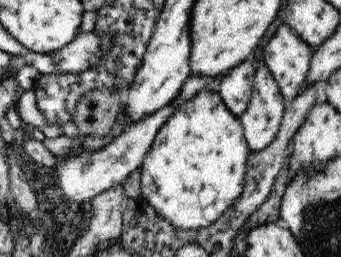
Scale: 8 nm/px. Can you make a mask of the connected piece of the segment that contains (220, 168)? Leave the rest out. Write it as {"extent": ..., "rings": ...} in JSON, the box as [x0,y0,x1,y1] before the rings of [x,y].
{"extent":[138,92,249,231],"rings":[[[200,92],[195,98],[184,102],[172,115],[167,119],[167,122],[160,128],[160,131],[155,135],[154,141],[151,143],[150,149],[147,151],[146,157],[139,167],[138,171],[141,174],[140,177],[140,191],[141,197],[144,201],[148,202],[148,205],[152,206],[152,210],[156,211],[156,214],[160,218],[164,218],[166,223],[174,225],[176,229],[182,229],[182,231],[188,231],[188,229],[204,229],[204,227],[211,226],[218,218],[221,218],[225,214],[225,211],[241,197],[244,191],[245,177],[247,172],[247,159],[249,156],[248,144],[244,137],[243,127],[241,124],[241,118],[232,114],[226,107],[226,104],[222,101],[219,92]]]}

